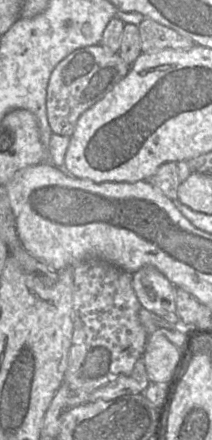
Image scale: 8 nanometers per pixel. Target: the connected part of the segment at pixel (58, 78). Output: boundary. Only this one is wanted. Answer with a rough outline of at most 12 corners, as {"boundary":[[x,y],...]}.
{"boundary":[[102,44],[60,61],[47,87],[52,132],[80,116],[128,74]]}

